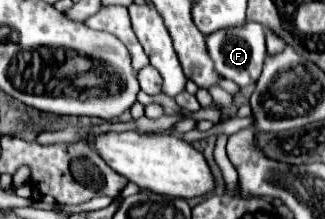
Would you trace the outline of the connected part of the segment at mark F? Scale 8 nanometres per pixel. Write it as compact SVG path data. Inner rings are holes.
M248 22L244 28L220 30L206 36L208 54L214 60L214 68L222 78L234 80L238 86L250 86L258 82L262 74L262 64L266 60L266 44L264 44L264 26L258 22Z

